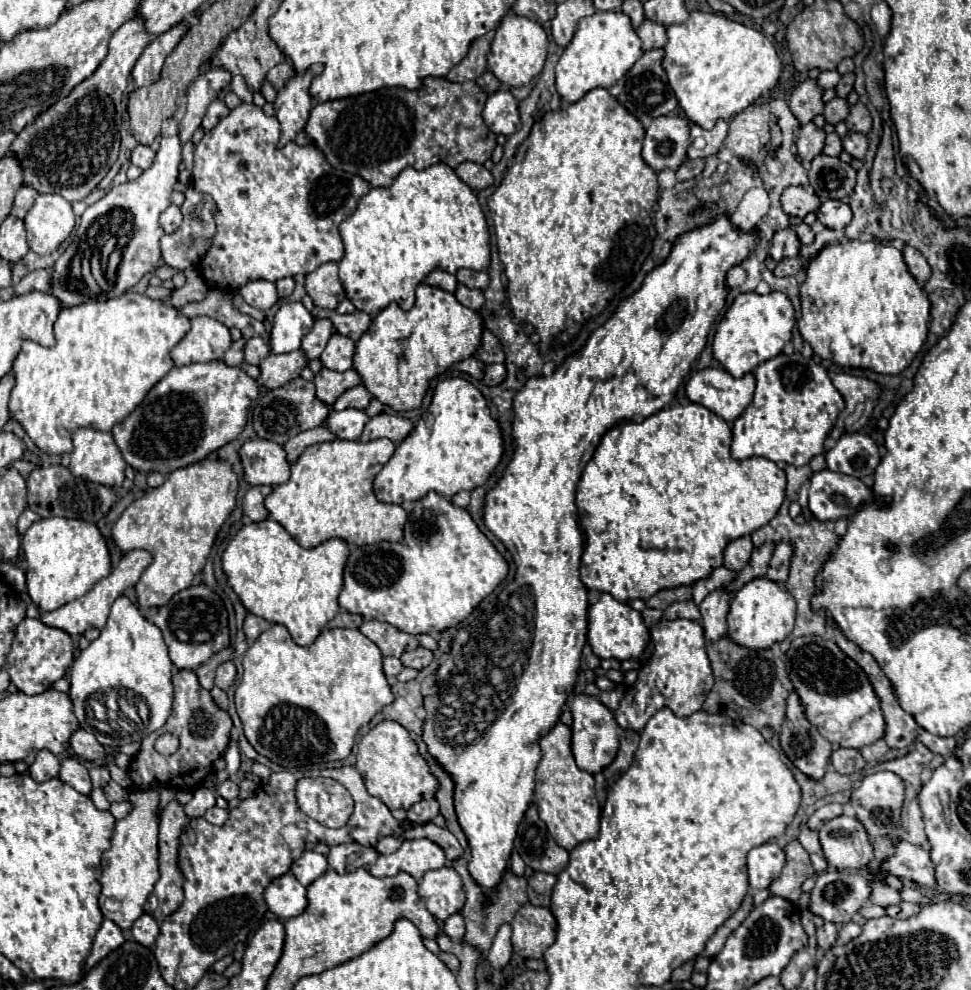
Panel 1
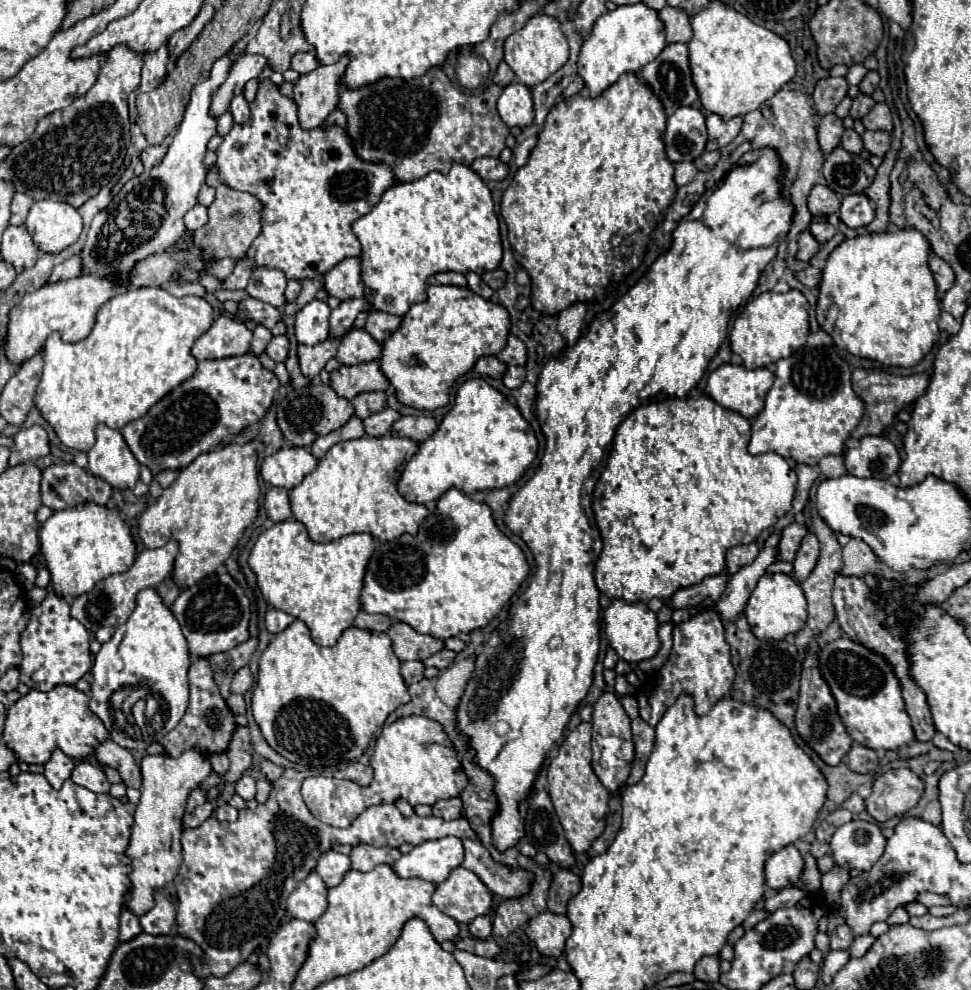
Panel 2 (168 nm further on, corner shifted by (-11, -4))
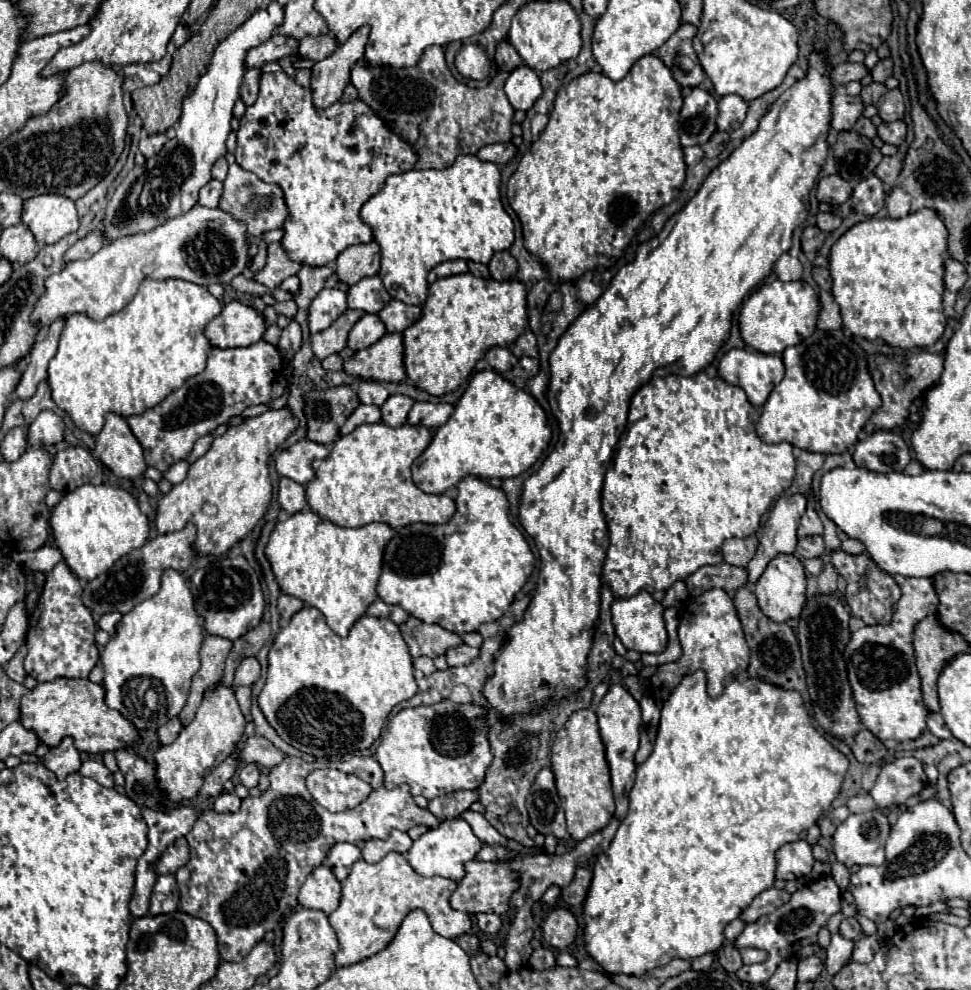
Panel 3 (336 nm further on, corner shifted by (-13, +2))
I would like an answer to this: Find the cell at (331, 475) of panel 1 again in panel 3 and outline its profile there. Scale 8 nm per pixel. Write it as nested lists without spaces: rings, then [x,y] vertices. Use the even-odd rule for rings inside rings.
[[[371,423],[361,425],[353,433],[339,437],[335,441],[331,455],[323,461],[315,461],[313,467],[317,471],[315,479],[307,483],[307,503],[309,507],[319,513],[321,517],[333,521],[341,527],[363,527],[373,521],[389,523],[391,527],[405,527],[411,523],[447,523],[455,513],[455,501],[447,495],[429,495],[423,493],[411,479],[411,463],[427,449],[431,443],[431,429],[423,425],[401,425],[401,427],[389,427],[385,423]]]

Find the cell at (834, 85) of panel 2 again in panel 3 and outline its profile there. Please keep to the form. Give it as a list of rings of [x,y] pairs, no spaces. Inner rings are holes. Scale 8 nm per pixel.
[[[845,61],[841,65],[837,65],[833,71],[831,71],[831,79],[833,79],[833,85],[835,87],[841,87],[849,81],[861,81],[865,75],[869,73],[869,69],[863,65],[863,63],[851,63],[851,61]]]

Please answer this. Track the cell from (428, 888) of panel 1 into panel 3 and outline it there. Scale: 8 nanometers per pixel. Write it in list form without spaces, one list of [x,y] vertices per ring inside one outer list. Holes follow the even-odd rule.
[[[469,861],[467,875],[459,881],[455,893],[451,895],[451,907],[459,911],[467,911],[471,915],[477,913],[495,913],[503,915],[509,909],[511,895],[519,889],[519,873],[509,867],[507,861]]]

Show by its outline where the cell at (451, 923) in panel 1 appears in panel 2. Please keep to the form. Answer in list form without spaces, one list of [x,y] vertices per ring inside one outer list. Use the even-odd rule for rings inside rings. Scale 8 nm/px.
[[[479,915],[469,923],[469,933],[477,939],[487,939],[491,935],[491,915]]]

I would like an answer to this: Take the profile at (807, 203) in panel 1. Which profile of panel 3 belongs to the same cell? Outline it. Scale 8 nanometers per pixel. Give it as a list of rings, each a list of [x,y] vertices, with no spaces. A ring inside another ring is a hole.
[[[829,175],[829,177],[823,177],[817,185],[817,199],[823,201],[823,203],[831,203],[831,205],[837,205],[837,203],[845,203],[849,197],[851,197],[851,185],[839,177],[839,175]]]

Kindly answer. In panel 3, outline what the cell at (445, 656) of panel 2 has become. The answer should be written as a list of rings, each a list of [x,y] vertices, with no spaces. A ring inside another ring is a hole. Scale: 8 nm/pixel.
[[[459,645],[455,649],[447,651],[447,663],[449,667],[459,667],[459,665],[469,665],[479,657],[479,649],[469,647],[469,645]]]

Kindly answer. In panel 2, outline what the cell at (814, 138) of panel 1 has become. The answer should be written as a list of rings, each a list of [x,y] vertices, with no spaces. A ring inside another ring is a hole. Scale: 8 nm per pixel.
[[[833,113],[821,117],[821,123],[817,127],[817,139],[823,155],[829,155],[841,143],[841,135],[843,135],[841,119],[837,119]]]

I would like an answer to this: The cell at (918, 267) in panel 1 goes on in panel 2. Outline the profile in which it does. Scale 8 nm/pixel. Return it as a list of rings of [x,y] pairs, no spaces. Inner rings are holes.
[[[931,255],[931,259],[929,259],[929,269],[933,271],[937,289],[939,289],[941,293],[945,293],[945,291],[953,285],[953,281],[955,281],[953,269],[951,269],[943,259],[939,259],[939,257],[935,257],[935,255]]]

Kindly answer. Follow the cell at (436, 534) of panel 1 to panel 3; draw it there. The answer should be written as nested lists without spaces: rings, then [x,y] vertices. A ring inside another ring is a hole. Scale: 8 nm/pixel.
[[[469,475],[461,479],[459,495],[455,499],[457,513],[445,525],[415,523],[401,527],[383,555],[383,573],[377,585],[379,597],[389,605],[403,607],[409,615],[437,623],[457,635],[473,633],[483,623],[497,621],[513,603],[517,591],[525,585],[533,571],[533,553],[523,533],[509,519],[509,501],[503,489],[489,485],[487,481]]]

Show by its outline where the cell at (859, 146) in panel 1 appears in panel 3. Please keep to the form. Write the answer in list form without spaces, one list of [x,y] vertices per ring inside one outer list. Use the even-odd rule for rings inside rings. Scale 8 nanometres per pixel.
[[[893,121],[893,123],[881,123],[877,127],[877,135],[883,139],[883,143],[891,145],[901,145],[901,141],[907,135],[907,125],[903,121]]]

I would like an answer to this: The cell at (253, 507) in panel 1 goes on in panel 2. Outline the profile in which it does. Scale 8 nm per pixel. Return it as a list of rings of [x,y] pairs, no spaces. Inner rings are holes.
[[[271,487],[265,493],[265,501],[263,507],[269,515],[271,521],[285,521],[291,519],[291,507],[289,507],[289,497],[287,497],[287,489],[281,487]]]

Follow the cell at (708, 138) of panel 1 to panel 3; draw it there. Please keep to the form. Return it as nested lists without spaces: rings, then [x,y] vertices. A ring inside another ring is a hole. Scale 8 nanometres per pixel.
[[[725,95],[719,99],[719,131],[735,131],[747,113],[747,101],[739,95]]]

